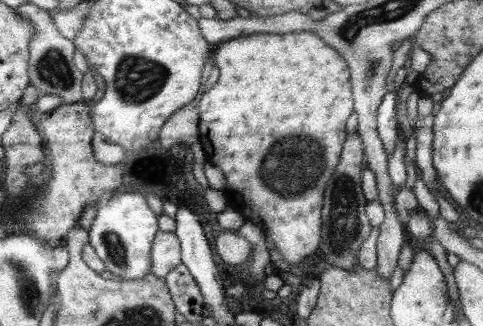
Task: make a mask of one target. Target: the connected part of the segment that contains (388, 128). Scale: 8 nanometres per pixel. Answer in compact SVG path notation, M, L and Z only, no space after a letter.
M387 91L381 104L377 108L377 131L384 145L387 155L393 154L393 148L397 146L400 127L397 121L397 105L399 91Z

